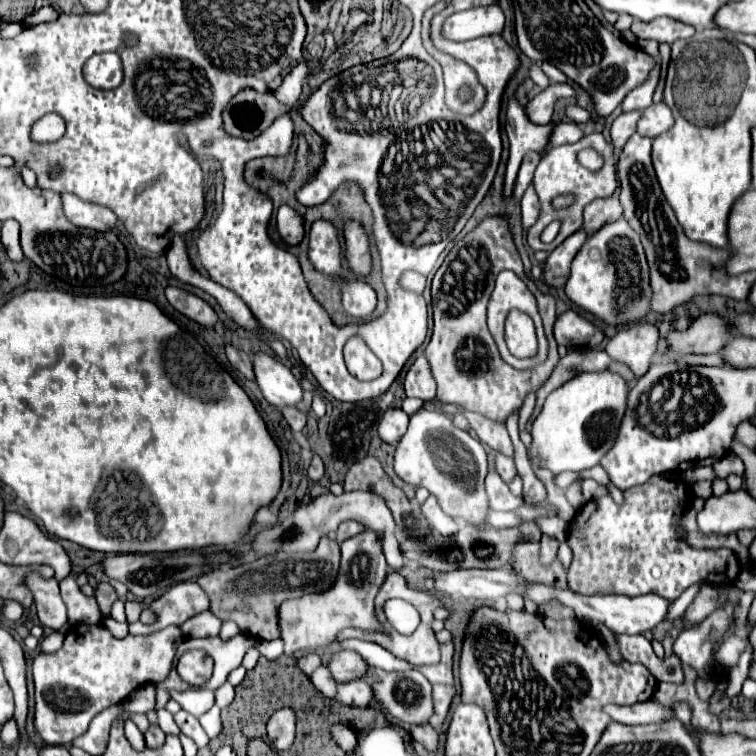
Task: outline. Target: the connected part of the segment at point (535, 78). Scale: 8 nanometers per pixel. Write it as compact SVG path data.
M536 63L530 65L529 77L539 88L547 88L547 86L549 86L549 78L543 74L543 70L541 70L541 67Z

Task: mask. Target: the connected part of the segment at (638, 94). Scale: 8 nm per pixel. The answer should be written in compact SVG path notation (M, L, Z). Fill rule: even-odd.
M657 60L655 66L653 66L653 72L649 74L649 78L639 84L637 88L633 88L625 100L623 100L623 112L627 110L643 110L651 104L651 98L653 98L653 92L657 88L657 82L659 82L659 70L661 70L661 62Z

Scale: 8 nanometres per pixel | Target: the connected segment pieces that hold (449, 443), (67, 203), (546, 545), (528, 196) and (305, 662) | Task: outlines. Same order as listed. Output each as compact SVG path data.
M421 408L411 416L405 436L399 440L395 450L395 474L413 486L427 488L443 508L455 520L469 524L485 524L489 510L483 480L487 476L487 454L479 440L453 424L453 420L431 408Z
M61 194L61 202L65 216L79 228L105 232L105 230L113 230L113 226L117 224L117 218L109 208L93 202L85 202L75 194Z
M543 534L543 538L541 538L541 562L543 564L553 562L557 556L557 548L559 548L559 540Z
M529 186L525 190L525 194L523 194L523 200L521 200L521 222L523 222L523 230L529 230L537 222L539 212L541 212L539 198L537 198L533 186Z
M305 654L305 656L301 656L299 660L297 660L297 668L301 668L307 676L311 676L313 674L313 670L317 668L321 664L321 658L317 656L317 654Z

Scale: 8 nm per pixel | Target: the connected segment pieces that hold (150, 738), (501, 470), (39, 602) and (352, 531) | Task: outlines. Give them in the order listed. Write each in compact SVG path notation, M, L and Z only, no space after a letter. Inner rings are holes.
M149 724L147 732L145 732L145 742L147 742L147 748L159 748L159 746L163 746L163 742L165 742L163 730L159 726L155 726L155 724Z
M497 454L497 456L495 456L495 470L497 470L497 474L499 474L505 482L511 482L511 480L515 478L515 474L517 474L513 458L509 458L509 456L505 456L505 454Z
M27 572L25 584L31 590L37 606L37 616L43 626L59 630L67 622L65 604L59 594L59 584L55 578L43 578L39 572Z
M343 522L343 524L339 526L339 530L337 530L337 542L343 542L345 538L355 536L357 532L363 532L361 524L357 524L357 522Z

